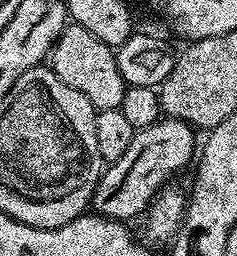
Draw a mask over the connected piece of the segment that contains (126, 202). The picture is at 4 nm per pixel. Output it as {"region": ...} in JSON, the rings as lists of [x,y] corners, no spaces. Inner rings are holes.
{"region":[[[165,116],[153,122],[148,128],[135,130],[132,144],[128,144],[124,156],[120,160],[109,163],[103,169],[92,199],[92,210],[104,218],[131,220],[145,215],[150,203],[162,193],[164,187],[171,181],[173,174],[178,174],[186,165],[196,158],[196,142],[194,146],[195,127],[179,118]]]}

